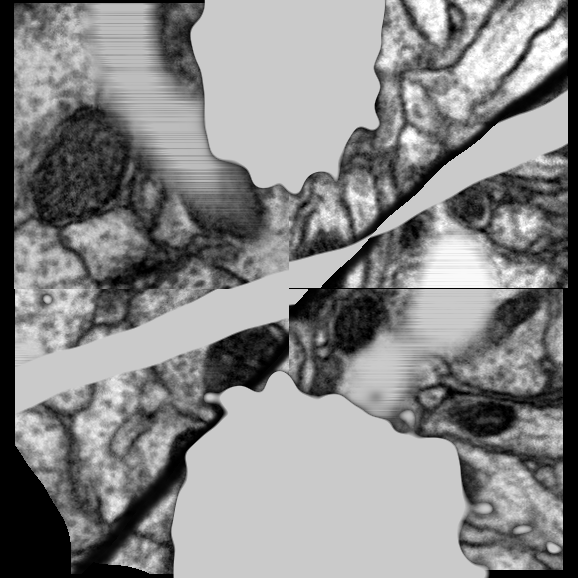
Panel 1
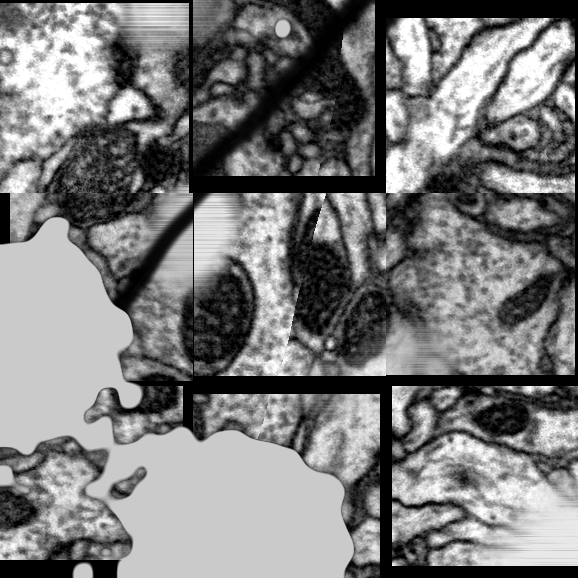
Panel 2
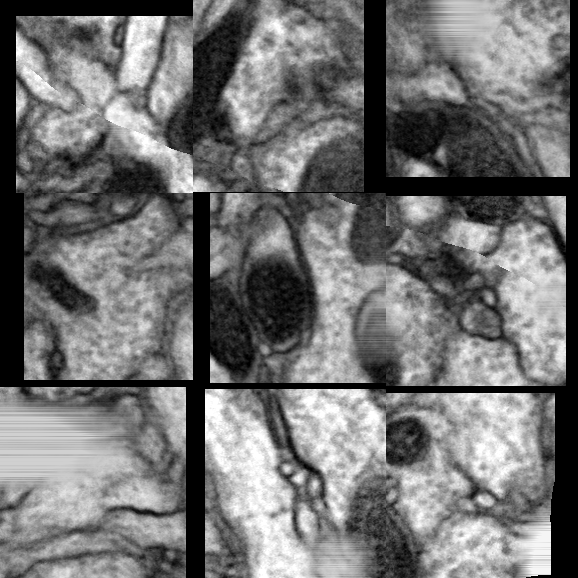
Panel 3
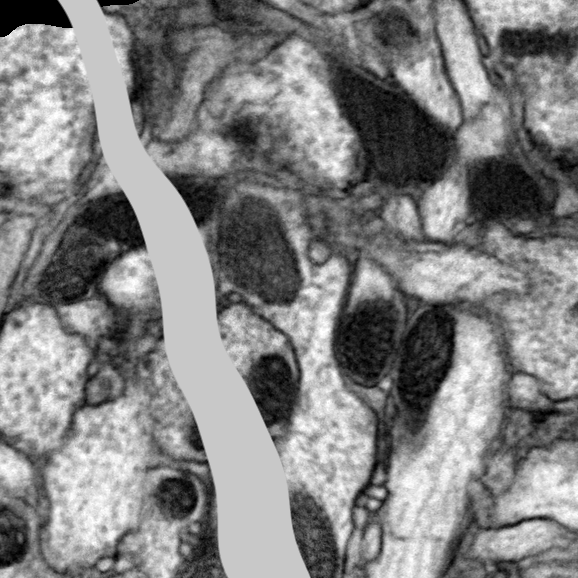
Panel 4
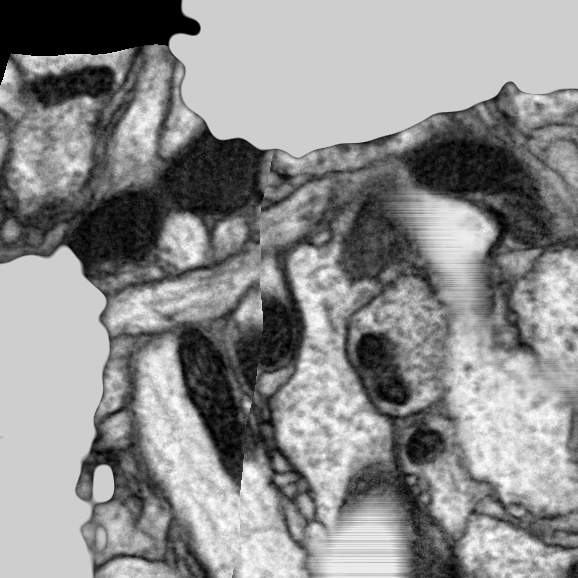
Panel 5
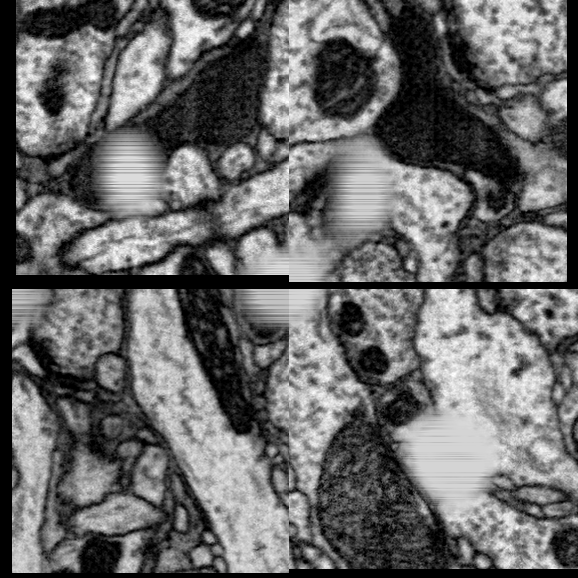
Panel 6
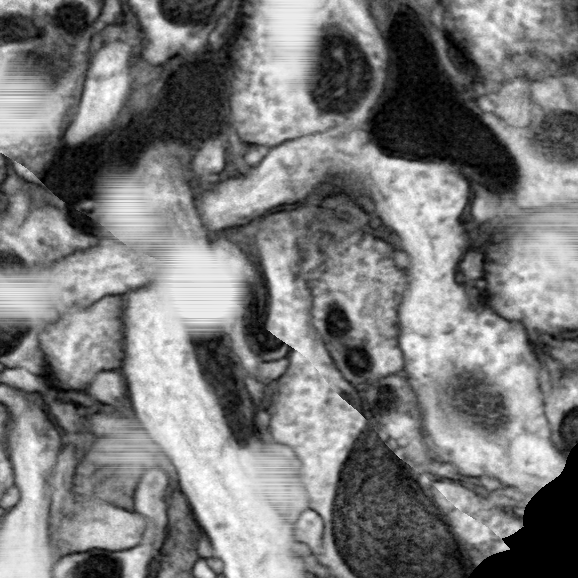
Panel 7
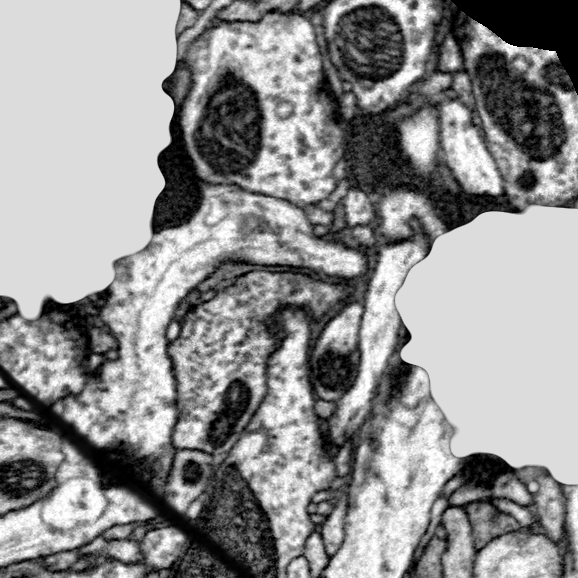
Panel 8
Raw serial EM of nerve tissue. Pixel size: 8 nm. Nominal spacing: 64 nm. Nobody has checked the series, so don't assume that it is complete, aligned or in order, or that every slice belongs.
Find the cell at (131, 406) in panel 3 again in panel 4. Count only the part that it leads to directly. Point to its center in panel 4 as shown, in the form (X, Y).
(518, 425)

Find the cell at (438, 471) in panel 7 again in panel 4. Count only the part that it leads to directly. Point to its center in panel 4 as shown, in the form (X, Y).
(122, 563)

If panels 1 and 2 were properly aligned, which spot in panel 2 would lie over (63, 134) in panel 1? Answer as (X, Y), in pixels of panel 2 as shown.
(74, 149)

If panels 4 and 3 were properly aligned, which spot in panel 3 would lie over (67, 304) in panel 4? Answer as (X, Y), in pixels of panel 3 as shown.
(488, 224)

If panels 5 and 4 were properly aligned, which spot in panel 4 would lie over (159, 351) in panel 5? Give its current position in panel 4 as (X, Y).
(475, 320)

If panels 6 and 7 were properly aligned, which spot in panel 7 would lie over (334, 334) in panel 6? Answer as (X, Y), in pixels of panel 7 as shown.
(321, 333)

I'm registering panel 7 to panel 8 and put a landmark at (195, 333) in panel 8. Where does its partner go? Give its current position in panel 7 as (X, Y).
(375, 261)

